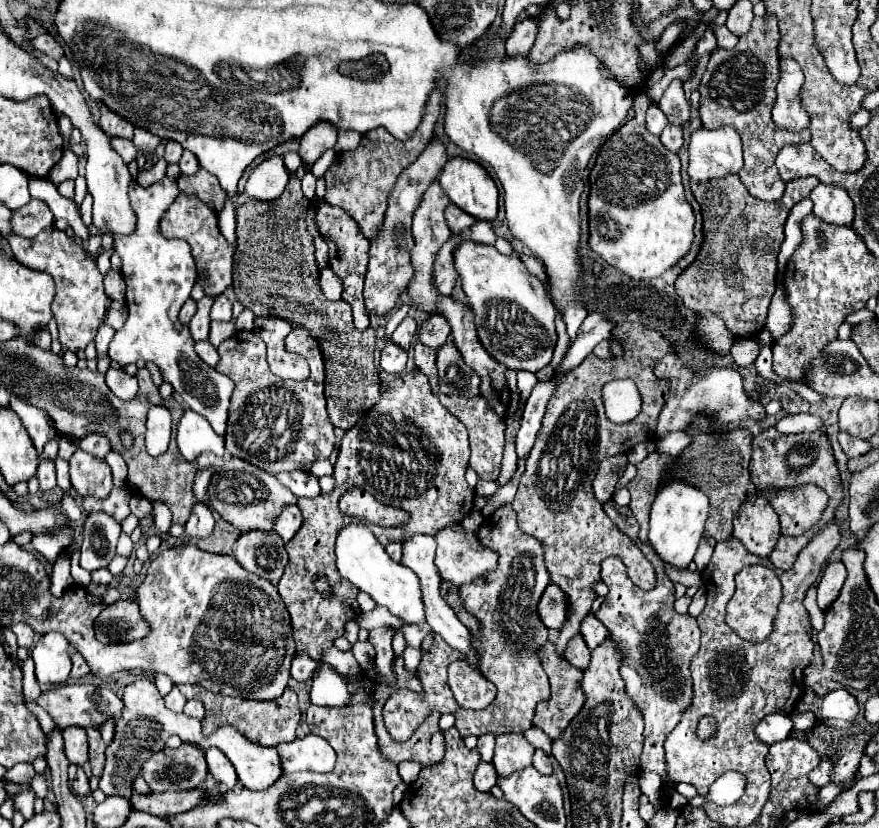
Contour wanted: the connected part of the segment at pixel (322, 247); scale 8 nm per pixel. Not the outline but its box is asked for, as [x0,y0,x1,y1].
[315,237,329,269]

